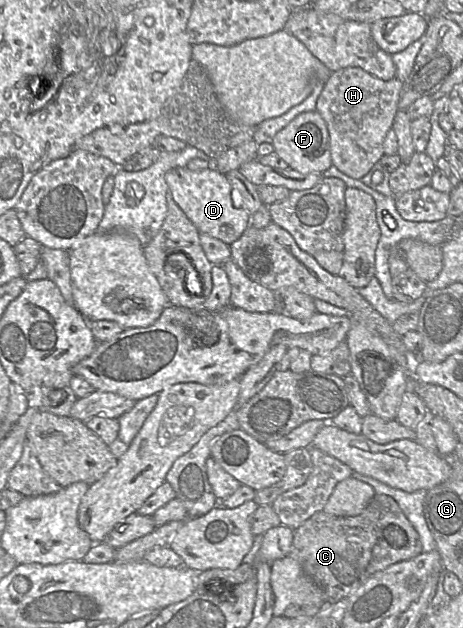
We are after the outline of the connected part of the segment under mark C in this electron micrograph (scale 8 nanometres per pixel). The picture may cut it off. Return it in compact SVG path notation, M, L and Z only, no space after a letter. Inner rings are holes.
M376 494L356 516L338 517L320 511L294 530L291 556L304 572L323 590L326 605L346 598L371 575L398 562L413 559L422 553L419 534L404 515L397 502L387 495ZM390 524L402 528L408 542L403 548L388 543L383 530Z

